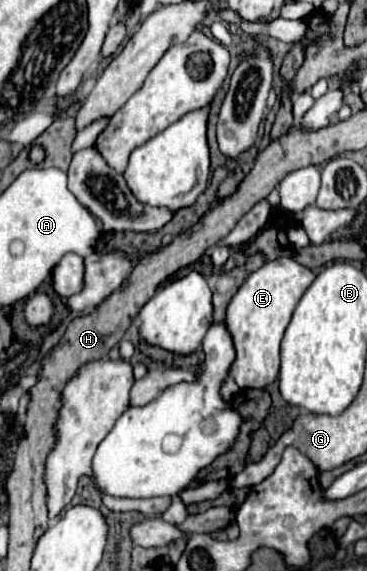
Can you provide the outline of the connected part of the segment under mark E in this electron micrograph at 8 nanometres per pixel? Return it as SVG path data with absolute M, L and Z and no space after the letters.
M290 257L266 261L258 271L250 273L232 297L224 325L234 341L236 357L230 367L230 377L240 389L264 389L280 371L280 341L290 323L292 311L300 297L314 281L314 273Z

